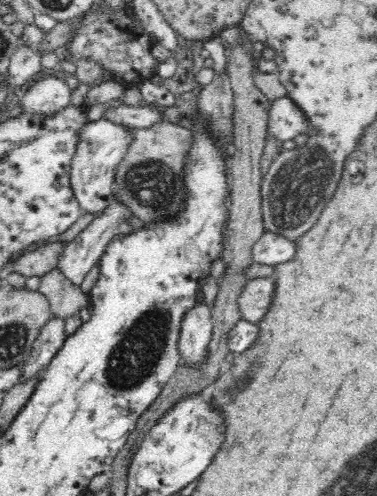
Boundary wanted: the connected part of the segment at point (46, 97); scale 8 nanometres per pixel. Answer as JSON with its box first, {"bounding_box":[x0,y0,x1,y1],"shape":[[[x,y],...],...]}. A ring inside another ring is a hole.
{"bounding_box":[22,76,72,116],"shape":[[[46,76],[38,80],[34,86],[30,86],[26,96],[22,98],[22,108],[24,112],[52,116],[68,108],[70,102],[72,102],[72,92],[68,84],[62,78]]]}

